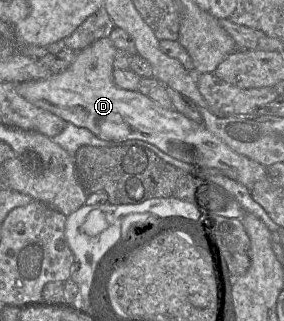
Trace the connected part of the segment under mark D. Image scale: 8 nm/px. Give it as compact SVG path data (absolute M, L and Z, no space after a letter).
M109 37L96 40L85 49L77 51L74 62L65 71L53 73L45 79L22 82L17 85L17 92L33 105L47 110L77 127L88 129L100 139L146 141L178 160L225 173L225 175L246 185L251 191L252 186L264 177L267 167L234 151L210 132L203 123L194 122L175 109L166 110L138 91L119 88L112 77L116 50Z

